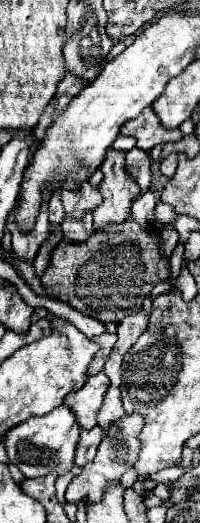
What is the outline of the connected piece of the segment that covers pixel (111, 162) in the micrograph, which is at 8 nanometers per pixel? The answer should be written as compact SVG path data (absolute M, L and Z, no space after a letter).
M109 149L105 155L105 163L99 167L105 175L101 183L103 203L93 211L95 231L105 229L107 225L125 223L131 213L131 203L139 195L139 187L125 171L125 153Z

